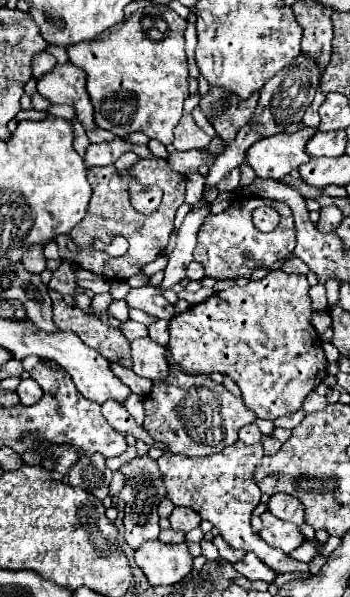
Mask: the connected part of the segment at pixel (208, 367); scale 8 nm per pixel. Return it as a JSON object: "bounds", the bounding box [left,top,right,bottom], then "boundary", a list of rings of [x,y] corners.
{"bounds":[168,270,328,420],"boundary":[[[272,270],[262,280],[250,280],[248,284],[236,284],[228,290],[214,292],[208,300],[170,320],[168,354],[172,362],[178,364],[184,372],[204,376],[220,372],[222,376],[230,376],[238,384],[244,404],[258,418],[274,420],[278,416],[296,412],[300,410],[304,398],[324,380],[328,366],[320,336],[310,324],[314,308],[308,290],[310,284],[304,274],[286,274],[282,270]]]}

